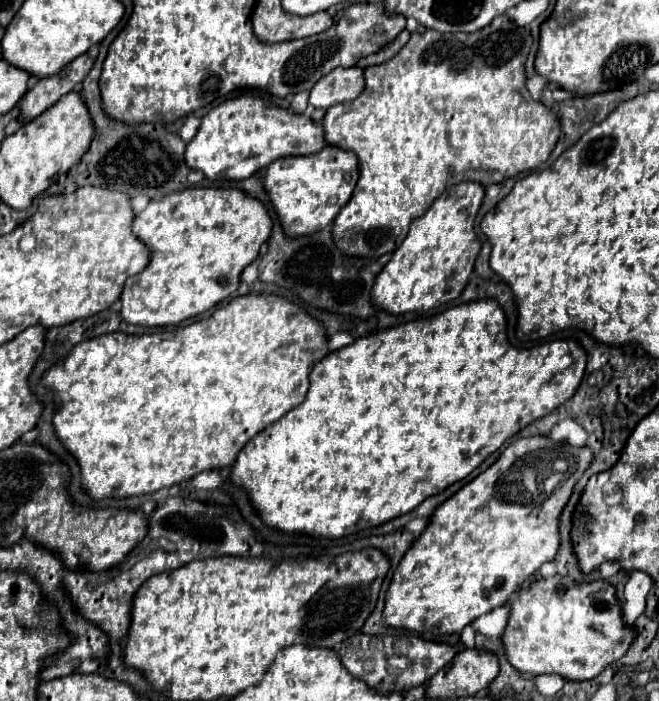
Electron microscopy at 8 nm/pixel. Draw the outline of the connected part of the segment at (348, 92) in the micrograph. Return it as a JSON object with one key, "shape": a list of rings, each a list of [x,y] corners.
{"shape":[[[358,66],[352,68],[336,68],[326,74],[310,92],[310,104],[314,108],[328,110],[334,104],[348,102],[360,96],[364,90],[364,70]]]}

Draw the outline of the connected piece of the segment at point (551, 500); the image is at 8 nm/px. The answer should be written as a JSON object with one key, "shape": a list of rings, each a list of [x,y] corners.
{"shape":[[[548,436],[514,440],[486,472],[436,508],[428,528],[414,540],[394,572],[386,592],[384,624],[416,630],[418,634],[456,634],[478,616],[504,606],[524,580],[536,574],[544,562],[556,558],[560,548],[560,514],[592,460],[594,452],[588,446],[576,448],[568,442],[554,442]]]}

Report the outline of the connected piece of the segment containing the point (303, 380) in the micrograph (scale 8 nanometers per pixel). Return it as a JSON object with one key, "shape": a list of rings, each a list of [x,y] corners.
{"shape":[[[246,294],[230,300],[226,308],[218,308],[210,318],[192,322],[188,326],[180,326],[172,332],[154,332],[154,334],[124,334],[124,332],[112,332],[102,334],[92,340],[80,342],[72,348],[72,352],[56,362],[44,376],[44,384],[54,390],[58,398],[64,398],[60,404],[60,410],[54,416],[54,428],[56,436],[62,440],[62,444],[78,458],[82,468],[82,486],[86,492],[94,498],[126,498],[126,496],[138,496],[156,492],[160,488],[170,488],[174,484],[184,482],[186,478],[194,478],[196,474],[212,468],[224,468],[232,464],[238,456],[238,452],[244,448],[244,444],[254,438],[258,432],[262,432],[266,426],[282,418],[288,410],[296,408],[304,402],[304,396],[308,392],[308,374],[314,368],[318,360],[322,360],[328,354],[328,338],[326,328],[312,318],[302,306],[274,296],[274,294]]]}

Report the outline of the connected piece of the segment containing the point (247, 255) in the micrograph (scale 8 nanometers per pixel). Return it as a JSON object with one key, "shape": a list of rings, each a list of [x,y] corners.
{"shape":[[[188,188],[184,192],[152,200],[146,210],[136,216],[132,230],[150,248],[152,260],[144,272],[126,280],[120,296],[120,314],[130,324],[168,326],[198,316],[236,292],[242,270],[256,260],[260,246],[270,238],[272,218],[260,200],[238,188]]]}

